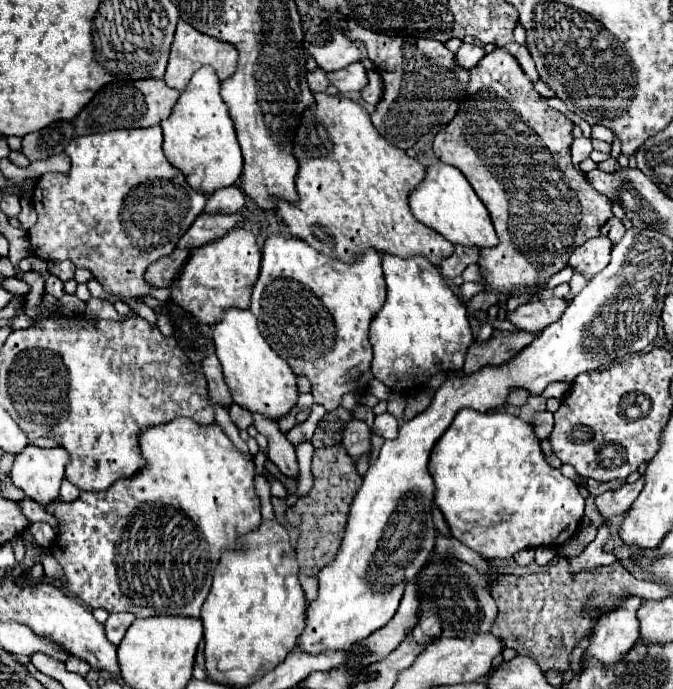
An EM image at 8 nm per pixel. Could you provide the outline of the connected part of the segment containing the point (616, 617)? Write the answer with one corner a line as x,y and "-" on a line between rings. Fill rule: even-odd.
625,596
617,608
603,614
593,628
585,658
595,656
603,666
613,668
639,638
637,608
641,604
643,600
639,596

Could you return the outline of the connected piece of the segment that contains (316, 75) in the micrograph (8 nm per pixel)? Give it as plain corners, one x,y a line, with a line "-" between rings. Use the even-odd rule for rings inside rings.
315,70
311,74
307,74
307,82
311,92
325,92
325,94
335,94
335,88
331,86
331,82
325,78
323,70

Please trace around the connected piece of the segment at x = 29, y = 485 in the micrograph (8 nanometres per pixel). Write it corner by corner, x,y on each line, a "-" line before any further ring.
27,446
15,456
11,480
27,498
35,500
39,506
49,506
59,498
59,486
65,478
67,464
69,454
59,446
47,450

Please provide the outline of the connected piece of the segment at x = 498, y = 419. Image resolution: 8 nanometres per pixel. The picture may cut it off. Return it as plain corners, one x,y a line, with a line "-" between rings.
471,408
459,410
431,452
429,472
435,482
435,504
443,512
451,534
487,560
511,558
523,548
561,546
573,538
583,518
585,500
577,484
547,464
533,428
505,412
481,414

